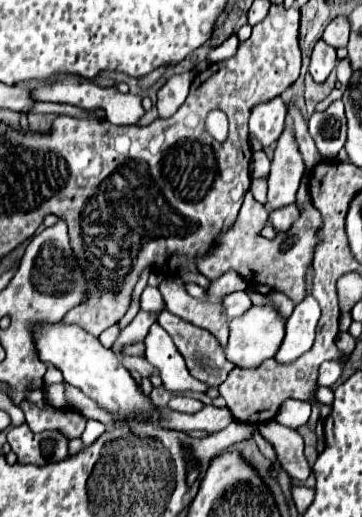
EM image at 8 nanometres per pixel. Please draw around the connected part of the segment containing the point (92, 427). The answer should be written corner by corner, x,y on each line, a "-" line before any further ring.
87,419
87,427
85,427
83,435
81,435
83,443
85,443
85,445
91,445
99,435
105,433
105,429
107,429
107,427
105,427
101,421
91,421
91,419

